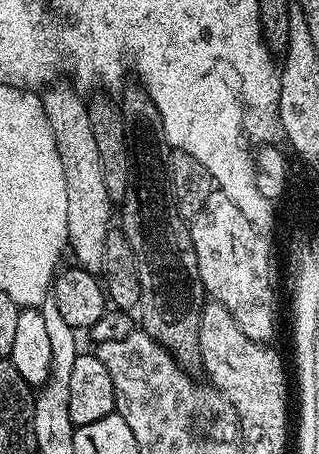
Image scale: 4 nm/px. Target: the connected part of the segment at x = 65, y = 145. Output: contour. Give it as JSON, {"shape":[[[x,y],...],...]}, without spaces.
{"shape":[[[59,85],[44,89],[41,97],[45,116],[49,116],[49,128],[53,128],[53,140],[57,140],[57,152],[65,172],[65,192],[69,192],[67,244],[82,269],[99,272],[103,268],[101,256],[105,253],[105,236],[109,229],[107,206],[112,203],[111,193],[105,188],[101,156],[97,156],[97,140],[93,140],[89,124],[88,103],[75,98],[76,91],[70,85]]]}

